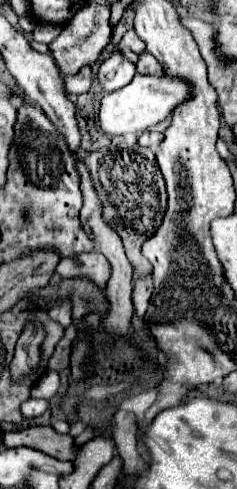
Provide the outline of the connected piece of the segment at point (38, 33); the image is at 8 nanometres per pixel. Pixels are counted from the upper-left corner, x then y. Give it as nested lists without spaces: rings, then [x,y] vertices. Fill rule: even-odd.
[[[37,24],[32,32],[33,38],[37,42],[50,44],[61,33],[62,27],[60,25]]]

